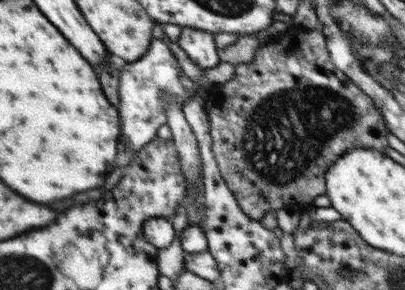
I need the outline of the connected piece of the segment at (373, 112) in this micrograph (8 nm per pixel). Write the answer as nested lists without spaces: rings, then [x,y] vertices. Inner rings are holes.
[[[319,22],[313,30],[304,28],[290,29],[289,36],[275,39],[275,43],[263,43],[256,50],[253,62],[245,65],[235,65],[235,72],[231,75],[231,80],[211,88],[209,93],[206,94],[206,110],[209,114],[214,159],[218,163],[222,178],[233,192],[241,209],[253,221],[261,221],[266,217],[267,213],[284,208],[285,205],[291,205],[291,203],[300,203],[304,206],[312,205],[318,195],[326,194],[325,174],[328,168],[339,160],[339,155],[343,156],[343,154],[351,151],[353,147],[373,149],[384,153],[385,148],[389,145],[389,142],[387,142],[387,125],[383,117],[381,117],[379,109],[373,105],[371,97],[367,97],[361,92],[361,89],[358,89],[340,69],[333,65],[326,46],[326,37],[322,26],[322,23]]]

